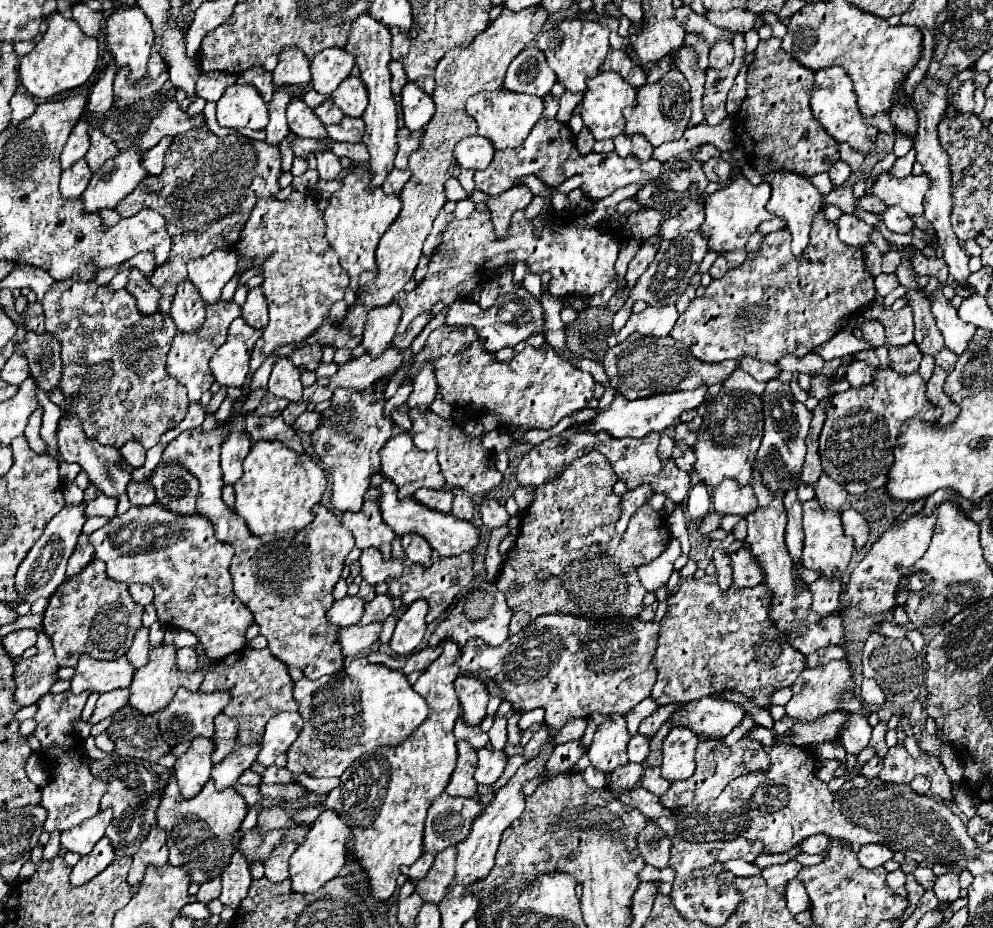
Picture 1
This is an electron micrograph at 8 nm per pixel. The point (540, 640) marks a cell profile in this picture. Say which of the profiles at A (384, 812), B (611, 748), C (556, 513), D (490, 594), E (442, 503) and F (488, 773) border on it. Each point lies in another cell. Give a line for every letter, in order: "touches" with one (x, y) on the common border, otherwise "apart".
A: touches (457, 663)
B: touches (615, 713)
C: touches (574, 616)
D: touches (486, 643)
E: apart
F: apart

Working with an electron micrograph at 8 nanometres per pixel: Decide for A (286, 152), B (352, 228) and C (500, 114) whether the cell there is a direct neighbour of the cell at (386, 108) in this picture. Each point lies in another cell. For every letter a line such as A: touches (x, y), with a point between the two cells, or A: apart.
A: apart
B: touches (369, 179)
C: apart

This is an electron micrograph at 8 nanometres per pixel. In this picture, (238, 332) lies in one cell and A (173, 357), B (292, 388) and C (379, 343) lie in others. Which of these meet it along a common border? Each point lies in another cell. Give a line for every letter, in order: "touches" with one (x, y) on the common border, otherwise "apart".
A: touches (218, 348)
B: apart
C: apart

